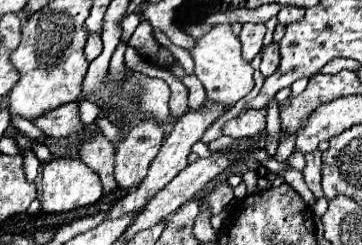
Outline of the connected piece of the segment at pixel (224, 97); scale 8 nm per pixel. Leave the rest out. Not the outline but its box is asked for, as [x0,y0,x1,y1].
[190,25,254,107]

